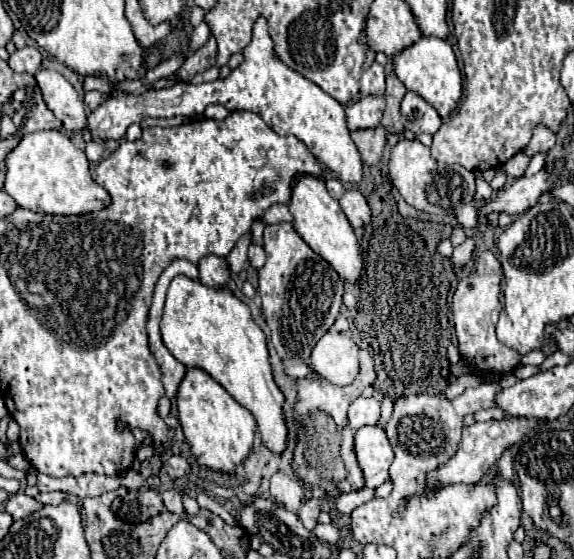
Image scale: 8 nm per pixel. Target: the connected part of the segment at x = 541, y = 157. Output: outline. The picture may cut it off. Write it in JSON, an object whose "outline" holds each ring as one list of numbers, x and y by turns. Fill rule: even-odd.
{"outline":[[535,153,527,171,525,171,525,177,531,177,535,173,539,173,543,167,545,167,545,159,547,159,547,153]]}

